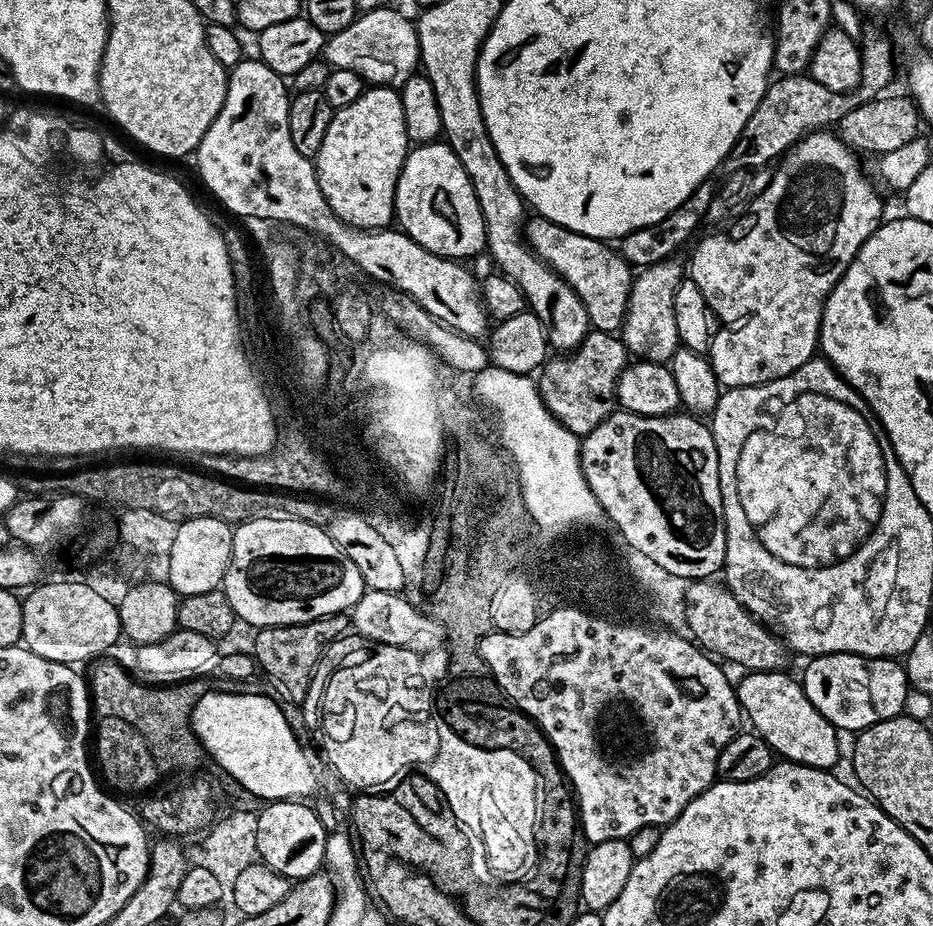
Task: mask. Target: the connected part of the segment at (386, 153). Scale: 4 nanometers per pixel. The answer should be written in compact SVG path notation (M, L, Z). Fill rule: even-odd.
M368 86L350 106L335 109L326 138L314 157L318 186L334 214L355 228L379 230L393 223L396 187L410 151L400 93L395 87Z

